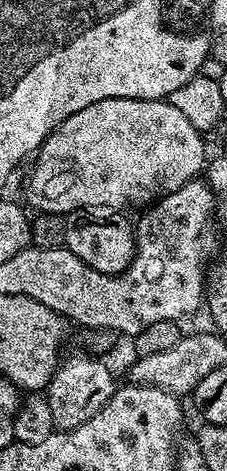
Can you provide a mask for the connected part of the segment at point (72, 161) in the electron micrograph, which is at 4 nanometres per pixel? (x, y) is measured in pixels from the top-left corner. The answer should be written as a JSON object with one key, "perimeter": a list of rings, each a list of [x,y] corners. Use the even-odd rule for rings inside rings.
{"perimeter":[[[110,98],[89,104],[89,108],[62,122],[34,155],[35,167],[27,178],[26,205],[40,214],[62,216],[80,210],[106,208],[111,212],[123,212],[126,206],[146,207],[166,194],[177,192],[186,182],[196,181],[204,173],[209,153],[203,147],[203,138],[188,117],[167,100]]]}

